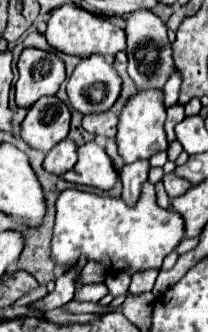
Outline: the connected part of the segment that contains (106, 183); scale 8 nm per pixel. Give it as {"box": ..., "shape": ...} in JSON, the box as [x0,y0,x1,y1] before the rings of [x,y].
{"box":[60,142,118,190],"shape":[[[88,142],[78,148],[76,166],[60,178],[72,184],[86,184],[100,190],[112,190],[118,180],[118,174],[104,148],[96,142]]]}

